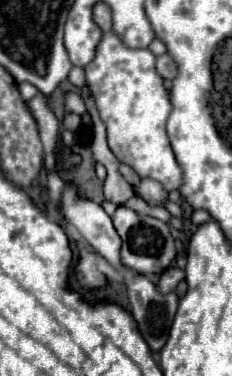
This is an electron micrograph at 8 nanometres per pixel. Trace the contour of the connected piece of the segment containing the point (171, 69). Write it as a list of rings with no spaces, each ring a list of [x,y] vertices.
[[[169,54],[159,56],[157,62],[155,62],[155,68],[157,68],[157,72],[159,72],[163,78],[167,78],[167,80],[173,80],[175,74],[177,74],[177,64],[173,62],[173,58],[171,58]]]

